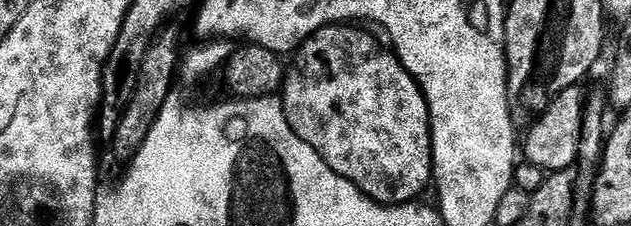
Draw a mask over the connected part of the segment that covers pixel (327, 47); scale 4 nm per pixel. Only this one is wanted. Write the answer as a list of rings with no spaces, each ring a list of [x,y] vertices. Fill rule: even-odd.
[[[339,23],[336,25],[326,25],[320,31],[316,31],[306,42],[298,46],[293,54],[294,66],[289,66],[284,77],[284,84],[280,90],[280,100],[282,110],[292,127],[292,131],[308,147],[312,147],[344,179],[348,179],[362,192],[365,197],[380,205],[405,205],[413,202],[426,189],[426,184],[431,184],[434,175],[434,148],[430,145],[430,112],[426,106],[426,97],[422,93],[422,88],[414,82],[412,76],[391,50],[380,47],[372,35],[365,32],[362,27],[355,27],[350,23]]]

